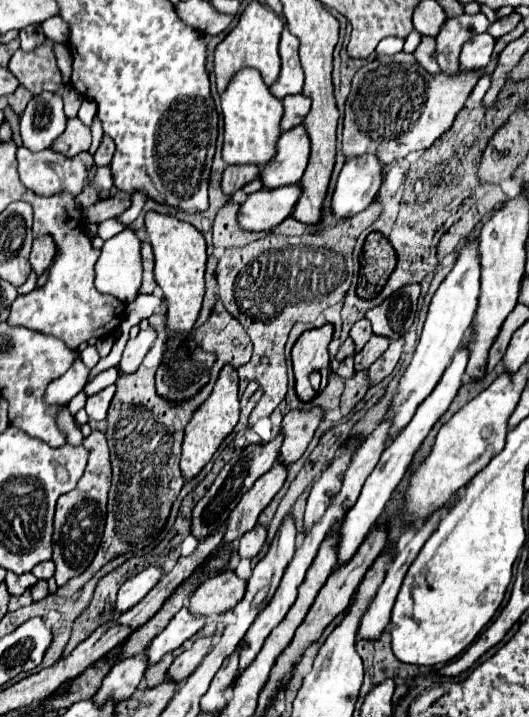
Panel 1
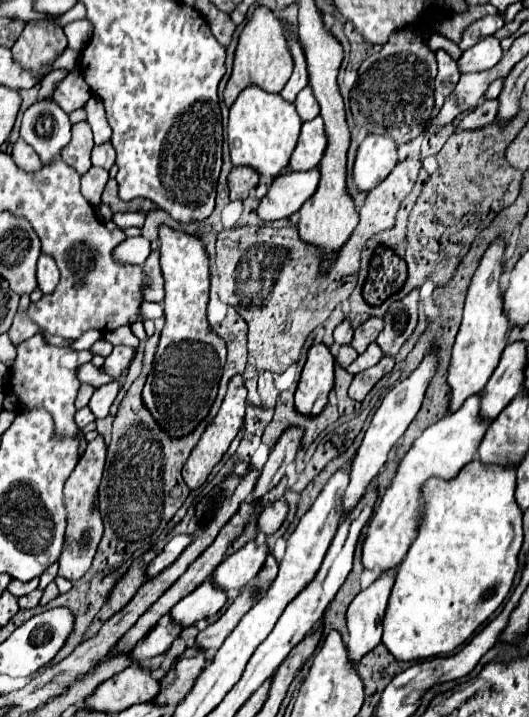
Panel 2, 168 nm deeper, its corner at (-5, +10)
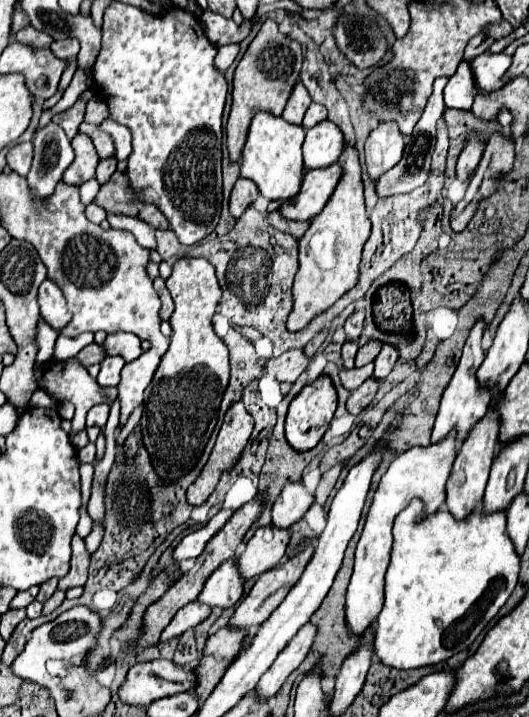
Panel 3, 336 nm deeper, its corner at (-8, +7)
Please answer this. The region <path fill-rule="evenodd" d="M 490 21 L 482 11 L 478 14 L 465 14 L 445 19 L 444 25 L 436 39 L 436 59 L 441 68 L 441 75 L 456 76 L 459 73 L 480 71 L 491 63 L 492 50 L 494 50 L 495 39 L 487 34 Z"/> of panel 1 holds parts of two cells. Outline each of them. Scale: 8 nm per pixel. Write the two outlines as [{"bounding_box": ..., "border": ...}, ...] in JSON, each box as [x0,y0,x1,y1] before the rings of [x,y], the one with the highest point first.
[{"bounding_box":[436,11,490,75],"border":[[[482,11],[478,14],[465,14],[445,19],[436,39],[436,59],[441,75],[459,75],[459,58],[462,46],[472,37],[487,33],[490,21]]]},{"bounding_box":[459,33,495,73],"border":[[[483,33],[472,37],[462,46],[459,62],[459,73],[480,71],[491,63],[495,39]]]}]

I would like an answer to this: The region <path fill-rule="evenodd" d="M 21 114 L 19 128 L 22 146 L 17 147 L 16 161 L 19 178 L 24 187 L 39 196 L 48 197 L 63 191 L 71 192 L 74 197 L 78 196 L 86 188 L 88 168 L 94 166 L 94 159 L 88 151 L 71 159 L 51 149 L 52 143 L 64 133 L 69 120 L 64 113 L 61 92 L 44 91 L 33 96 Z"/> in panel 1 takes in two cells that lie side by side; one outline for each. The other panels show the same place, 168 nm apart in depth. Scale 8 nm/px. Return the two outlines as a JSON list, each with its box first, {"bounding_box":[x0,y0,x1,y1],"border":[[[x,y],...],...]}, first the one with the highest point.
[{"bounding_box":[21,91,69,152],"border":[[[44,91],[33,96],[21,112],[22,146],[31,152],[41,152],[64,133],[69,118],[65,116],[61,92]]]},{"bounding_box":[16,146,94,197],"border":[[[24,146],[17,147],[16,150],[17,171],[20,181],[32,192],[39,196],[52,196],[57,192],[68,191],[74,197],[83,192],[88,177],[88,168],[94,166],[94,159],[89,152],[82,152],[76,157],[67,158],[62,154],[56,153],[51,148],[41,152],[31,152]]]}]

